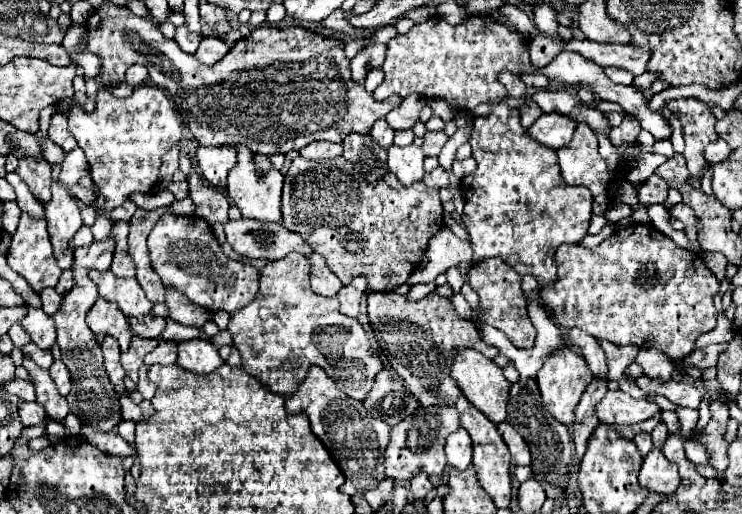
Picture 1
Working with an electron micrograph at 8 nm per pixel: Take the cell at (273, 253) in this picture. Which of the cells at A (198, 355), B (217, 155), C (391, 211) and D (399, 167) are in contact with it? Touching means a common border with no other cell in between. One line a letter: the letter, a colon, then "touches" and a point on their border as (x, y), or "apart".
A: apart
B: apart
C: touches (299, 235)
D: apart

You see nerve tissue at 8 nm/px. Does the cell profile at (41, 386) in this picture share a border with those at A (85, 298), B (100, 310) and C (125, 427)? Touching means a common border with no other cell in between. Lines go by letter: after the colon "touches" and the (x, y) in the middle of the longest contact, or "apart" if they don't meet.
A: touches (67, 403)
B: apart
C: apart

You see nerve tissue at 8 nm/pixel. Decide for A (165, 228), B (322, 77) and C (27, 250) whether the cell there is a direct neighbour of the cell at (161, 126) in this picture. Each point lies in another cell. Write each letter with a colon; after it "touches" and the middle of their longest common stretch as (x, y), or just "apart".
A: apart
B: touches (169, 97)
C: apart

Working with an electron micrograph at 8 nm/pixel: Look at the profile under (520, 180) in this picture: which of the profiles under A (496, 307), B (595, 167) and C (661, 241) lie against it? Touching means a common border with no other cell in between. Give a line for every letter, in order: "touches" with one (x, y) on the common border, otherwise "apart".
A: touches (502, 260)
B: touches (575, 184)
C: touches (555, 264)

